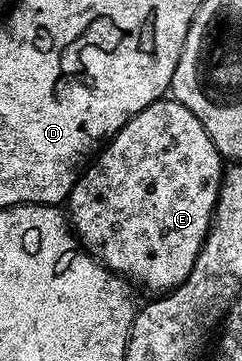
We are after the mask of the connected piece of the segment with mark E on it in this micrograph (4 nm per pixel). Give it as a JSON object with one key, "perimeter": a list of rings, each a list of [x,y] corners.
{"perimeter":[[[162,99],[151,103],[143,111],[139,111],[125,124],[119,132],[105,142],[103,148],[80,170],[77,182],[69,192],[67,198],[67,220],[79,242],[80,248],[86,253],[93,254],[110,273],[118,277],[128,279],[134,286],[142,285],[145,289],[154,289],[154,294],[161,295],[166,291],[172,291],[184,283],[187,275],[195,267],[195,259],[203,247],[205,237],[209,234],[209,224],[213,221],[213,212],[217,206],[217,196],[221,190],[221,178],[223,176],[223,158],[211,135],[199,123],[199,119],[183,103],[172,99]]]}

